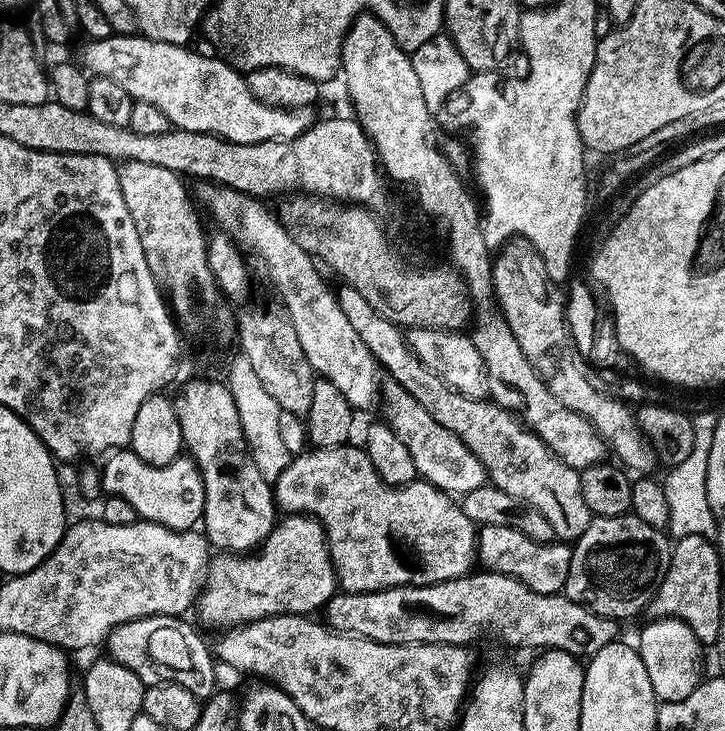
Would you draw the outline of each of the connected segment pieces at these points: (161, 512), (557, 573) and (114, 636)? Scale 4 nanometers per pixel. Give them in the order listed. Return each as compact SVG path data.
M116 450L100 472L100 483L108 496L126 498L134 506L137 517L161 524L175 532L195 529L204 519L206 490L200 467L191 455L182 454L170 466L150 466L131 450Z
M482 524L478 528L476 555L479 563L489 572L501 572L507 576L515 576L527 588L538 594L563 593L566 578L570 574L572 550L573 545L568 542L539 544L534 542L534 538L526 538L522 530L514 530L510 526Z
M147 616L141 620L131 620L108 635L107 655L122 666L134 670L134 674L138 674L138 678L142 678L145 685L167 682L186 686L190 694L203 702L217 691L218 664L210 651L209 641L207 644L186 621L187 619L174 616Z

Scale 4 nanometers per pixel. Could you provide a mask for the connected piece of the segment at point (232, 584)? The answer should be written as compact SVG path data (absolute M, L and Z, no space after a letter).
M288 514L277 519L264 543L251 554L216 554L208 565L206 587L198 597L200 620L216 630L239 628L267 616L306 616L323 609L337 595L336 571L330 558L324 526L313 516Z

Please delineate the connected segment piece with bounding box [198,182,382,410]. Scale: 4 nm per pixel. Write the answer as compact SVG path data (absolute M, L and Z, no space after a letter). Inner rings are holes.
M204 182L199 187L199 203L201 205L204 203L208 207L209 214L220 223L217 225L227 232L245 253L253 252L264 263L264 272L268 275L269 282L276 287L277 294L280 295L281 302L279 301L279 303L282 305L283 311L288 313L290 322L294 322L298 342L302 342L302 350L306 350L306 358L310 358L310 366L316 372L317 377L324 377L332 382L345 395L346 400L352 404L354 409L372 408L375 404L377 407L382 400L380 364L374 358L374 354L370 354L366 342L362 342L362 338L358 338L354 326L350 326L350 318L346 318L346 314L342 314L342 306L337 293L331 292L327 282L320 277L321 269L314 257L306 250L302 250L302 246L298 246L298 242L294 242L292 235L284 229L284 223L280 221L279 215L273 209L271 212L264 205L267 203L263 199L248 196L233 188L226 188L222 184Z

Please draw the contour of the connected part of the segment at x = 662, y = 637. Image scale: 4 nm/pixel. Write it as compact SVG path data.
M657 617L647 621L648 624L641 630L636 649L642 658L643 666L650 677L650 684L654 687L656 698L664 703L680 702L687 695L692 694L703 677L702 673L702 651L703 645L692 630L680 619L670 619L668 617Z

